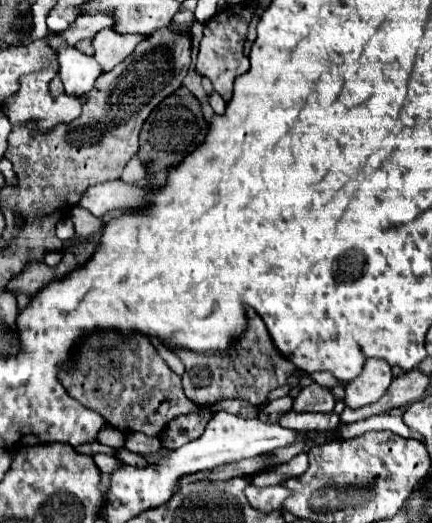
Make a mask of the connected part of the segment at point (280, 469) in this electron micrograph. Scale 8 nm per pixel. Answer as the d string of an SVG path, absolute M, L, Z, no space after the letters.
M299 453L299 455L295 455L291 461L287 461L287 463L283 463L283 465L277 465L275 469L267 471L265 475L269 475L269 473L279 473L279 475L283 475L283 477L295 477L295 475L305 473L307 467L309 467L307 455L305 455L305 453Z

